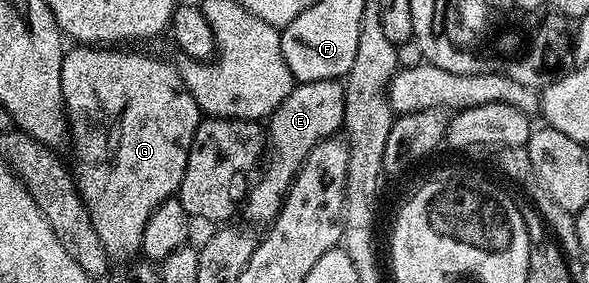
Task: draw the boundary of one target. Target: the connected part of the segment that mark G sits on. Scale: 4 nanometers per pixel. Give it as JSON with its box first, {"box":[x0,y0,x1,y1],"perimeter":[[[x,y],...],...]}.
{"box":[61,45,203,264],"perimeter":[[[73,45],[68,48],[61,62],[61,84],[63,85],[63,101],[65,102],[65,118],[69,120],[69,137],[73,155],[77,158],[75,167],[75,182],[81,199],[85,203],[87,213],[91,217],[91,225],[95,225],[95,233],[99,233],[99,241],[103,241],[103,249],[107,249],[110,260],[114,264],[125,263],[134,254],[140,252],[143,241],[143,229],[147,225],[147,217],[155,213],[163,201],[174,198],[181,190],[183,173],[187,169],[187,157],[191,149],[191,141],[195,137],[195,129],[199,129],[203,112],[197,107],[195,97],[181,80],[172,62],[164,63],[161,59],[132,59],[129,55],[100,55],[98,48],[93,45]]]}

